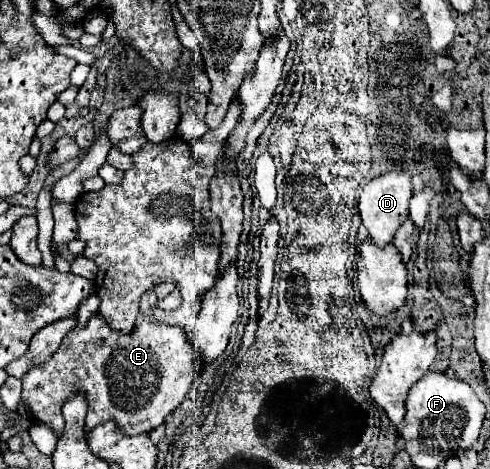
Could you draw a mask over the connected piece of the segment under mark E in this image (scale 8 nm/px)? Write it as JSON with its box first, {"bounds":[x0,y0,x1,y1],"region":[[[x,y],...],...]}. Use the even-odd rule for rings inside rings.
{"bounds":[22,288,202,437],"region":[[[178,288],[166,297],[158,297],[154,289],[148,289],[146,295],[142,295],[140,315],[130,333],[112,329],[102,315],[94,313],[86,327],[66,335],[48,361],[30,367],[22,377],[22,399],[30,405],[32,417],[50,423],[60,437],[64,429],[62,403],[82,389],[88,395],[86,433],[110,419],[116,421],[126,435],[148,433],[162,425],[184,401],[196,373],[202,369],[200,355],[184,329],[154,319],[154,307],[164,309],[170,299],[180,296]]]}

